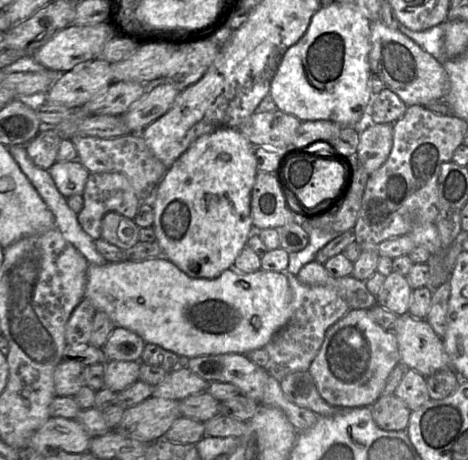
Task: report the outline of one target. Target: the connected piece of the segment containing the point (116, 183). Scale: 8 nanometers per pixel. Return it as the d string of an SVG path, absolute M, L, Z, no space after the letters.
M119 172L91 173L82 194L84 206L77 215L84 231L95 241L101 236L101 224L109 212L116 212L134 220L142 203L128 178Z

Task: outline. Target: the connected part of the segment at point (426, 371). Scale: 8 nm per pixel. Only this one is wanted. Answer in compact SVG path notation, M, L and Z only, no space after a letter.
M409 313L398 316L394 334L398 341L400 362L407 368L427 377L440 370L452 369L443 339L436 334L426 319L416 319Z

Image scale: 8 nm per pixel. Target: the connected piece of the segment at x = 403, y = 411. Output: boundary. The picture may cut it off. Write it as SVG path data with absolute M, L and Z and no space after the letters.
M395 394L381 395L371 405L371 411L376 425L386 431L406 430L412 412Z

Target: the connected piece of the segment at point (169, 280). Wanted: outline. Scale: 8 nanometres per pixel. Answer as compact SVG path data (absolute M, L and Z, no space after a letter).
M164 256L142 261L126 259L120 262L108 262L104 265L89 264L84 297L91 301L96 311L105 312L115 323L116 327L126 328L139 335L145 343L158 345L165 350L176 353L179 357L184 356L189 359L203 355L233 353L245 355L252 350L264 348L273 336L288 323L292 314L292 291L286 272L273 272L259 269L256 272L245 274L230 268L214 279L194 278L187 275Z

